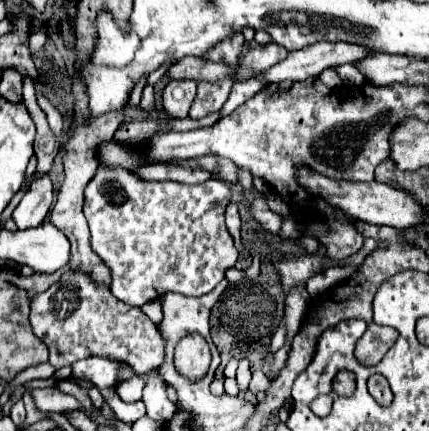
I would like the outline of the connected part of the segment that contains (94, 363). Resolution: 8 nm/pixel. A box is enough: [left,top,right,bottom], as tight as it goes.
[72,356,122,388]

